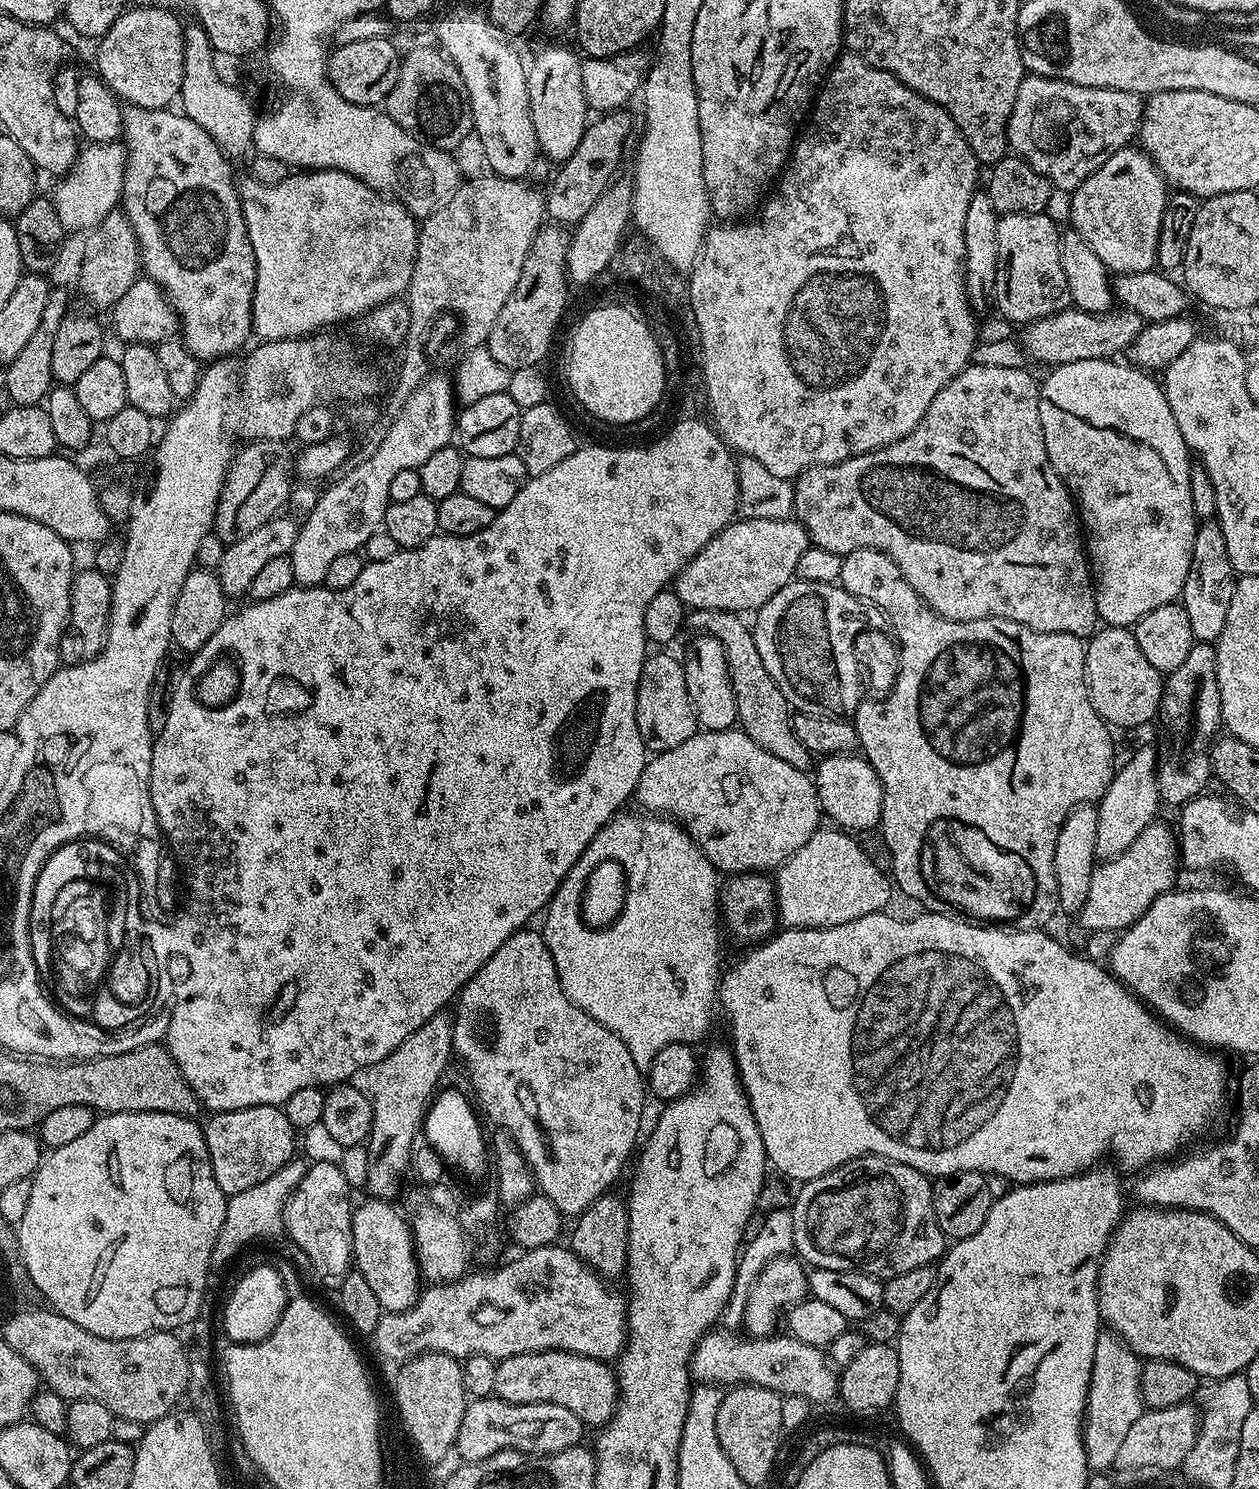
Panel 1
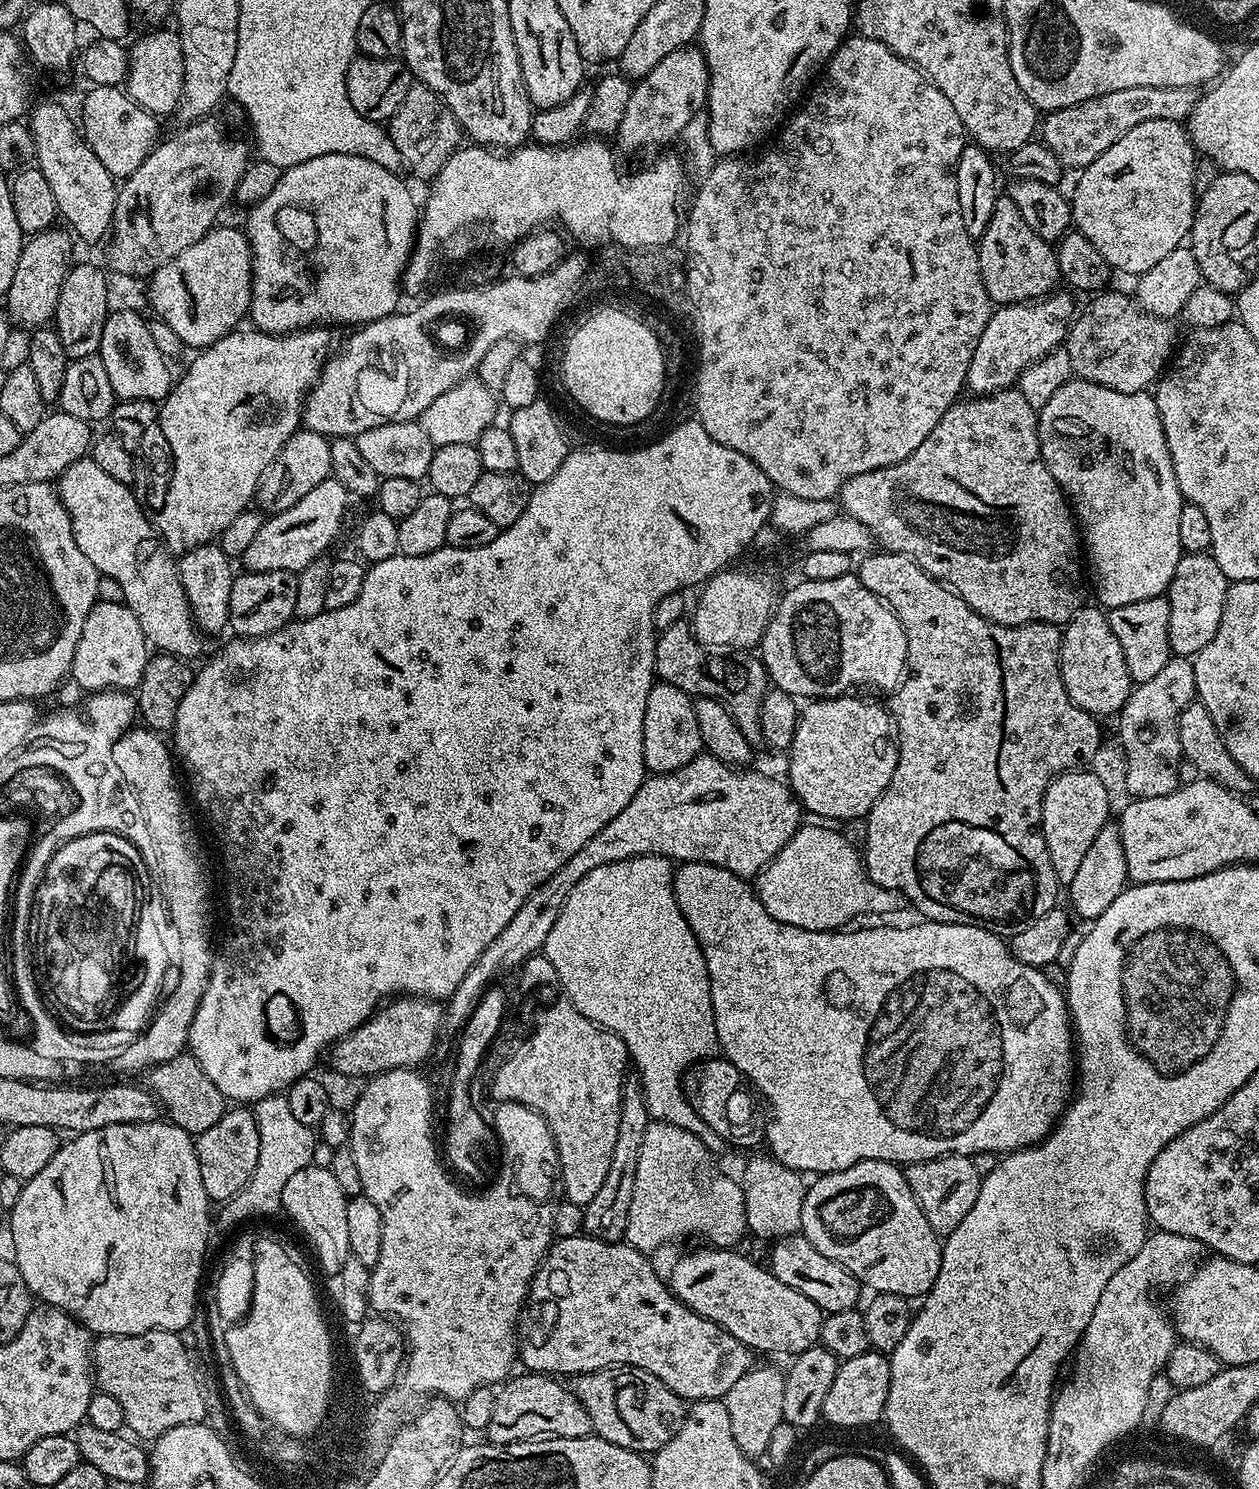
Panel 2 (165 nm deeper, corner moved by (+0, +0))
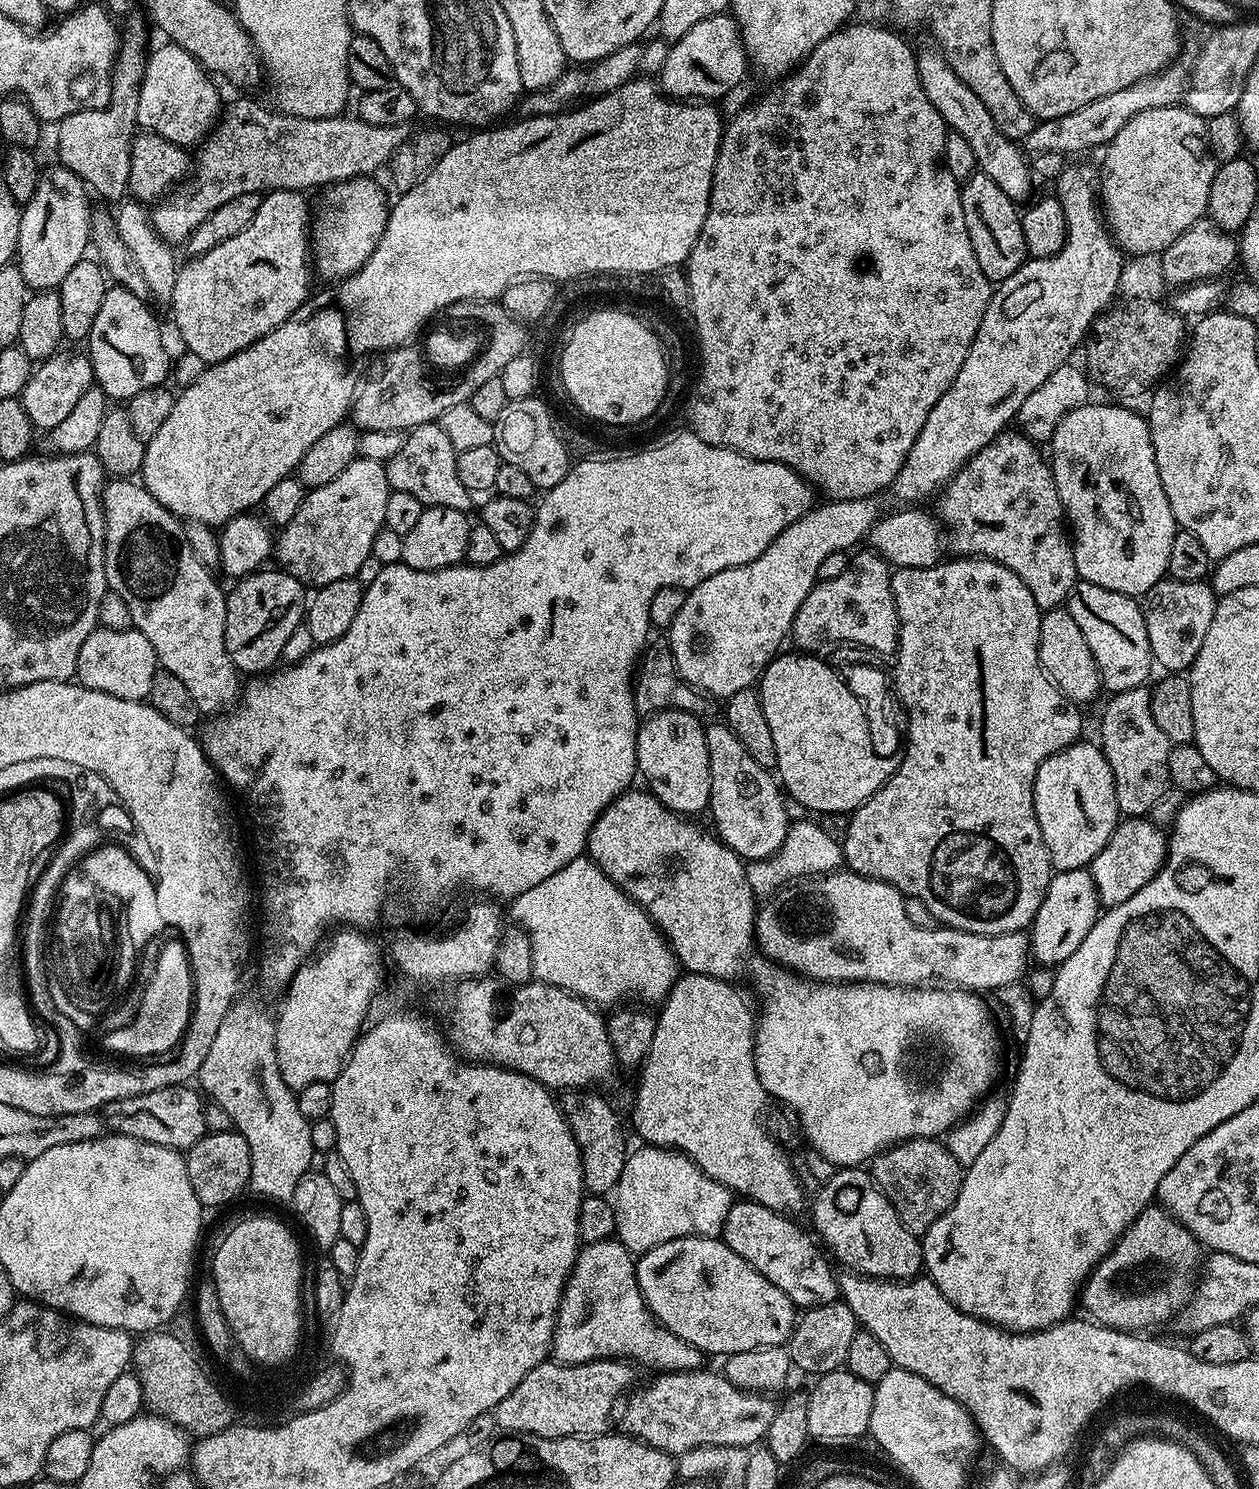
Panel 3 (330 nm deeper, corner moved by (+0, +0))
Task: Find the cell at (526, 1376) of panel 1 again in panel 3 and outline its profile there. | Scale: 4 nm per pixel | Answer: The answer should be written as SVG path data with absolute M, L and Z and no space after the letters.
M704 1371L665 1372L653 1375L653 1380L645 1388L637 1387L623 1401L623 1431L643 1444L667 1452L673 1458L679 1458L682 1454L702 1446L734 1446L748 1450L759 1445L768 1435L770 1422L774 1422L777 1401L772 1401L773 1397L763 1392L746 1392L734 1386L734 1382L727 1380L719 1371Z

